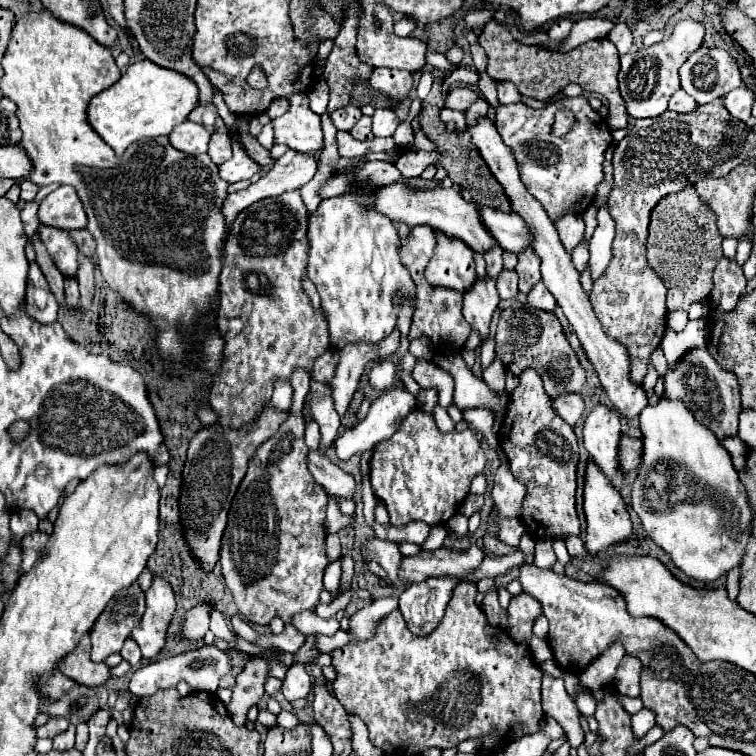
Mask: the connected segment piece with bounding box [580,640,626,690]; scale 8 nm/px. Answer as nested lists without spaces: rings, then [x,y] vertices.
[[[614,640],[606,652],[602,652],[582,674],[580,684],[584,684],[590,690],[598,690],[608,686],[614,680],[616,668],[620,666],[622,658],[626,656],[626,648],[622,640]]]

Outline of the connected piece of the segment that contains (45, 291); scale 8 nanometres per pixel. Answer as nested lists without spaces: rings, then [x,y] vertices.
[[[30,262],[28,280],[30,280],[28,282],[28,296],[26,296],[28,316],[32,316],[34,320],[38,320],[42,324],[56,322],[58,302],[56,302],[54,294],[50,292],[50,286],[48,286],[38,262]]]

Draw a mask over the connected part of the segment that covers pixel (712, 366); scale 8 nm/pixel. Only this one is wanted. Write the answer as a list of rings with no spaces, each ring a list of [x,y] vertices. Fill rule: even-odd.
[[[706,346],[692,348],[674,364],[668,368],[664,376],[664,392],[672,400],[682,400],[694,414],[694,418],[712,430],[716,438],[736,436],[738,432],[738,414],[742,410],[740,404],[740,386],[734,372],[728,372],[720,368],[720,364],[714,360],[710,350]]]

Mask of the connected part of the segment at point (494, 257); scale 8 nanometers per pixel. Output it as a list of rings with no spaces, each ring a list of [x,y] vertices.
[[[494,246],[490,248],[490,252],[484,254],[484,260],[486,260],[486,272],[490,278],[498,278],[498,274],[502,272],[502,248],[500,246]]]

